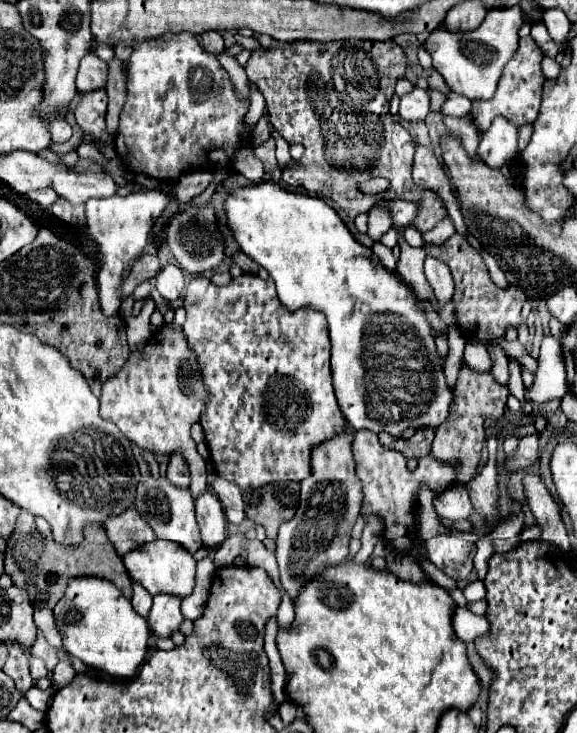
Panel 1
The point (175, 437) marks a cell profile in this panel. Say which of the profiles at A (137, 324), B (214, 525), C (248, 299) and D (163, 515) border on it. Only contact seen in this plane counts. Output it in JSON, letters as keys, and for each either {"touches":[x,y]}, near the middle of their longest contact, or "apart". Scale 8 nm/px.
{"A":{"touches":[143,347]},"B":{"touches":[202,494]},"C":{"touches":[199,368]},"D":{"touches":[191,494]}}

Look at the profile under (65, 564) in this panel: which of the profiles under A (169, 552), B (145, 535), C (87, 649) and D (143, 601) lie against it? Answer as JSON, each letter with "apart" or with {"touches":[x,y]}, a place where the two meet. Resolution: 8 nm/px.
{"A":{"touches":[126,569]},"B":{"touches":[111,541]},"C":{"touches":[96,577]},"D":{"touches":[131,591]}}

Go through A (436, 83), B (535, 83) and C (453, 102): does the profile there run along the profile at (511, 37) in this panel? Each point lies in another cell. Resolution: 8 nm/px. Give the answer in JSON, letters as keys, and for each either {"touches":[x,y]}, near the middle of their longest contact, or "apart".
{"A":{"touches":[443,78]},"B":{"touches":[501,75]},"C":{"touches":[463,96]}}

